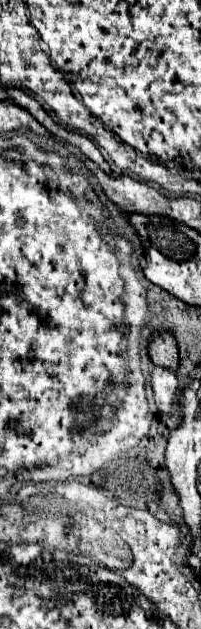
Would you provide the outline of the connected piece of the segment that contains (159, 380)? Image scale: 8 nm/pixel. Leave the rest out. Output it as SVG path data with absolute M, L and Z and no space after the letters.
M152 367L150 369L150 383L152 383L154 401L156 401L158 409L164 413L170 413L170 409L174 407L176 391L178 391L178 379L176 379L174 371L164 369L164 367Z

